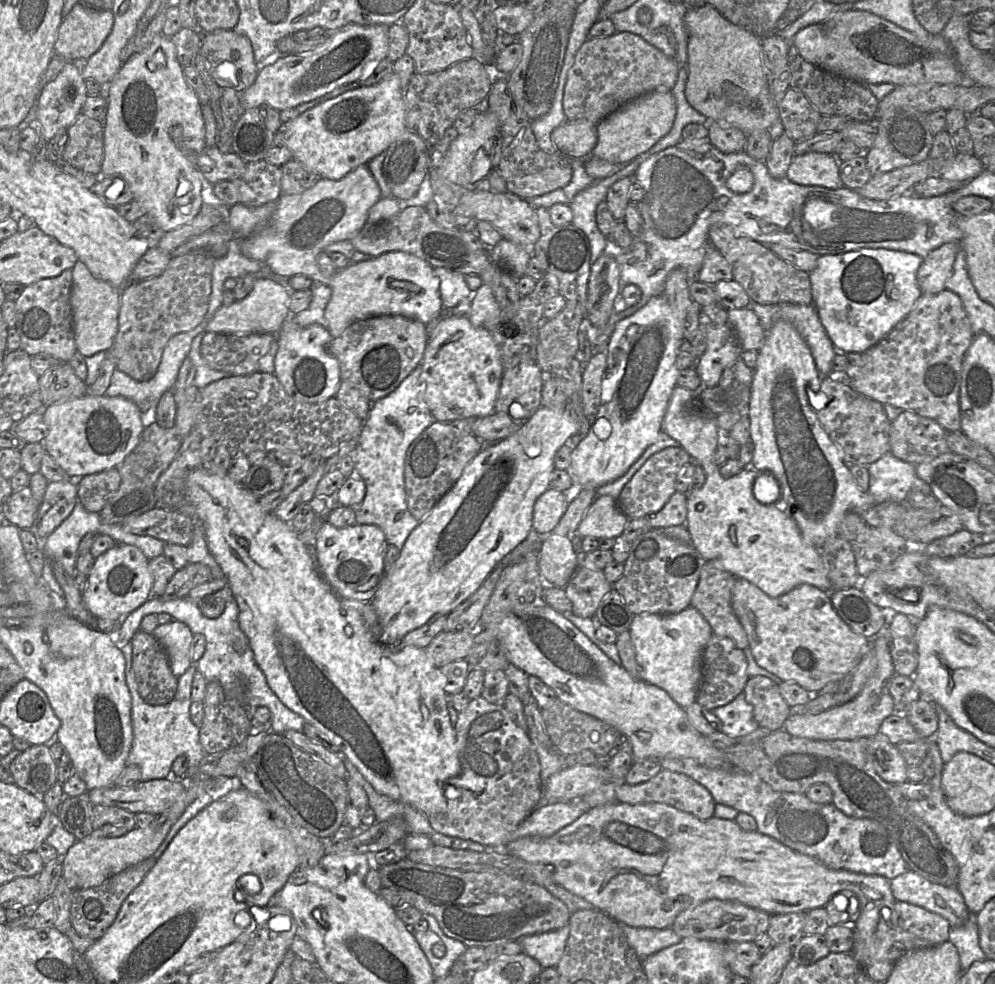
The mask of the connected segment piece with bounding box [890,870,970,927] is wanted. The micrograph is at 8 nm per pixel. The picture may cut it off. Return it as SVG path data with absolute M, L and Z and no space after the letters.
M907 871L890 880L892 894L896 900L920 906L926 910L937 913L950 923L951 927L962 925L970 916L964 898L957 887L947 887L930 882L913 871Z

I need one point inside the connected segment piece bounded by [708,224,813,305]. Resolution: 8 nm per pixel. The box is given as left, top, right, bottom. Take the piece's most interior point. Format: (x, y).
(767, 279)

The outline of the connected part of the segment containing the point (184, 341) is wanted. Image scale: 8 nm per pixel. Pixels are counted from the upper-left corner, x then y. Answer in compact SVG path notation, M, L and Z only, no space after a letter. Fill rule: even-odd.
M202 321L194 330L189 332L179 333L171 337L166 344L160 364L157 368L155 375L147 381L137 381L122 371L115 369L109 386L105 395L109 397L121 396L133 401L144 415L149 415L154 410L161 396L167 392L172 391L179 369L185 358L188 357L193 339L205 330L202 330L207 321Z

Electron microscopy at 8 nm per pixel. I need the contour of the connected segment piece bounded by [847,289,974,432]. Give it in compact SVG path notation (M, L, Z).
M945 289L935 294L923 294L912 311L886 337L865 352L865 365L860 374L847 381L859 393L882 404L891 404L935 420L948 432L961 430L961 370L973 337L966 310L956 293Z

